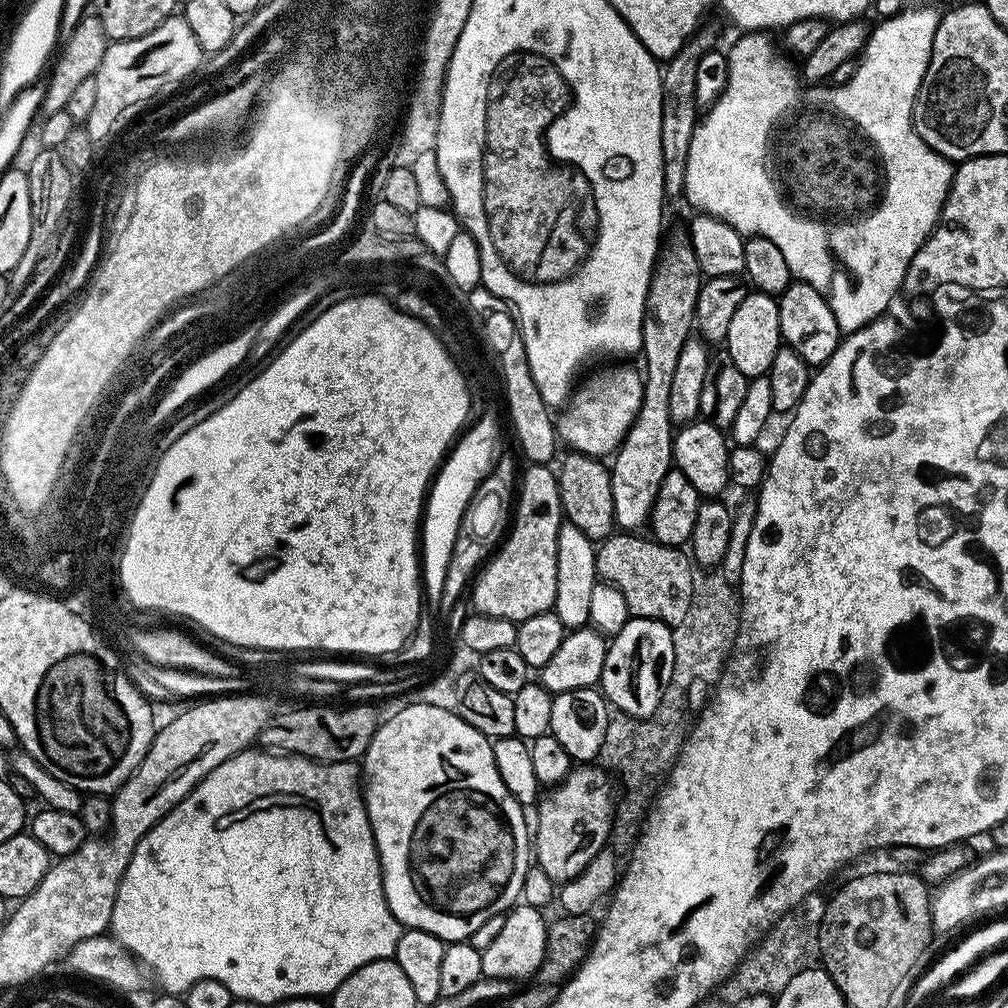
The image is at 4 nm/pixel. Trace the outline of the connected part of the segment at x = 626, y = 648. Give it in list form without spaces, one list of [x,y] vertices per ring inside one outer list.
[[[629,618],[626,626],[618,635],[611,637],[606,654],[606,662],[602,666],[599,687],[602,689],[604,699],[613,709],[616,708],[628,718],[650,718],[652,708],[656,707],[657,697],[660,697],[661,687],[668,680],[669,669],[672,667],[672,643],[669,640],[670,630],[660,627],[653,620]]]

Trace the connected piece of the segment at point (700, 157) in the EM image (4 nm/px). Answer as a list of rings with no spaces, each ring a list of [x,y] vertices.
[[[924,4],[921,8],[912,8],[912,6],[905,7],[903,12],[898,13],[896,16],[889,16],[879,21],[880,25],[877,28],[873,27],[868,34],[868,43],[866,45],[866,57],[868,56],[868,72],[856,70],[848,82],[842,85],[832,84],[831,86],[805,86],[802,83],[801,73],[791,64],[793,61],[771,40],[767,31],[761,30],[759,32],[744,32],[732,44],[732,49],[727,49],[726,55],[728,57],[728,77],[726,78],[726,86],[722,90],[722,94],[713,102],[712,107],[703,113],[702,119],[696,125],[696,133],[694,138],[690,138],[690,158],[686,158],[686,186],[684,187],[684,196],[686,200],[696,207],[697,213],[705,216],[713,216],[722,222],[726,222],[730,226],[734,226],[734,230],[738,230],[741,236],[747,238],[750,236],[765,236],[770,238],[770,242],[774,242],[774,246],[778,246],[778,250],[782,250],[782,255],[786,258],[786,266],[790,266],[793,277],[797,281],[814,286],[814,290],[818,290],[825,298],[828,299],[830,310],[834,314],[834,318],[838,322],[841,333],[847,334],[849,332],[857,332],[859,328],[864,327],[865,324],[876,320],[880,315],[885,312],[888,307],[897,299],[896,291],[899,293],[904,286],[904,275],[910,266],[910,262],[914,258],[914,254],[918,254],[918,250],[928,240],[929,234],[932,229],[936,227],[937,222],[940,220],[940,211],[948,197],[948,191],[952,185],[952,174],[954,171],[953,161],[947,160],[944,156],[938,155],[926,141],[916,133],[916,127],[912,124],[912,107],[916,101],[918,94],[918,86],[922,86],[922,78],[928,69],[930,62],[930,54],[934,46],[934,34],[938,30],[938,22],[942,15],[941,9],[936,9],[932,4]]]

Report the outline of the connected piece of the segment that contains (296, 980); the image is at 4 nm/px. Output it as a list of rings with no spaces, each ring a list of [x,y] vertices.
[[[245,750],[239,752],[237,756],[230,757],[230,759],[219,764],[214,770],[210,770],[210,774],[204,776],[204,779],[192,789],[192,792],[185,800],[178,802],[152,829],[144,836],[139,837],[136,849],[130,858],[129,866],[120,880],[116,901],[113,906],[110,932],[111,935],[115,937],[117,943],[119,943],[125,951],[131,952],[145,969],[152,968],[153,974],[160,979],[160,984],[164,987],[161,989],[168,994],[184,994],[200,979],[216,979],[226,986],[227,990],[232,992],[235,999],[249,1000],[257,1004],[257,1006],[264,1006],[264,1004],[276,1006],[279,1005],[282,1000],[295,1000],[297,998],[324,998],[335,992],[336,987],[342,982],[346,982],[346,978],[350,978],[350,974],[354,974],[354,970],[358,970],[362,966],[366,966],[375,960],[387,960],[395,957],[398,938],[402,931],[400,921],[394,918],[394,914],[390,910],[390,906],[384,897],[384,877],[380,874],[380,856],[376,853],[376,839],[374,838],[372,827],[368,821],[368,807],[364,805],[362,772],[361,769],[350,760],[338,762],[337,764],[322,764],[318,760],[307,760],[304,756],[285,756],[283,754],[273,754],[263,750],[252,751],[253,750]]]

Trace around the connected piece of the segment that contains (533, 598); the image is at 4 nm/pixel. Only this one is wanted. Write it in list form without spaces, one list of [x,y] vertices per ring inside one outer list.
[[[528,464],[525,469],[518,480],[518,499],[514,504],[510,531],[495,555],[483,565],[484,573],[475,577],[470,588],[472,604],[476,607],[473,609],[479,615],[517,622],[534,618],[534,614],[542,614],[553,607],[557,573],[555,558],[562,523],[557,473],[547,464]]]

